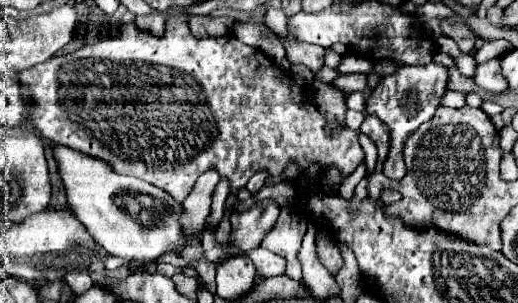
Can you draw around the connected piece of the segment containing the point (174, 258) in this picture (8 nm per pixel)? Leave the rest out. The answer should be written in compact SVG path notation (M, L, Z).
M169 251L162 255L158 260L153 261L153 263L170 263L174 266L178 267L187 267L188 263L181 257L179 253L176 253L174 251Z

